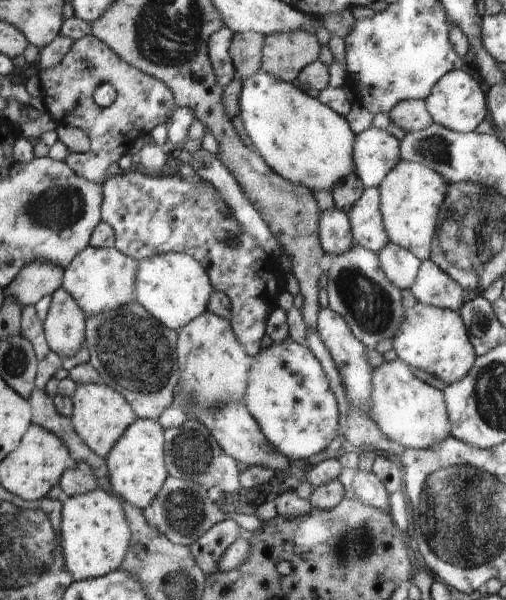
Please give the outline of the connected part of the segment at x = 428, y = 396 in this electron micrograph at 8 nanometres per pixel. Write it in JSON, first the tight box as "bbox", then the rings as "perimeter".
{"bbox":[369,360,450,449],"perimeter":[[[400,360],[384,362],[373,369],[369,414],[380,430],[396,444],[409,449],[427,449],[440,444],[450,434],[445,398],[438,387],[418,378],[416,370]]]}

